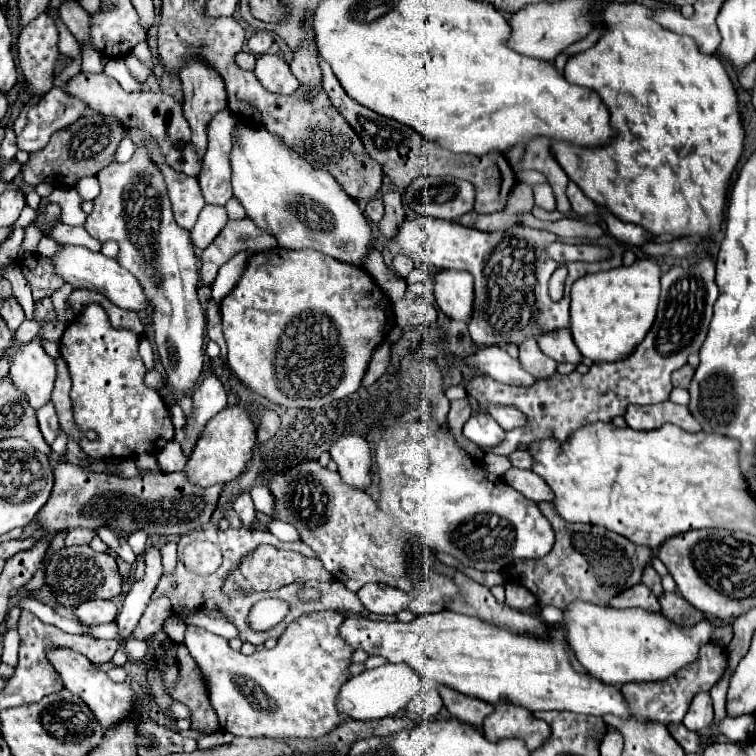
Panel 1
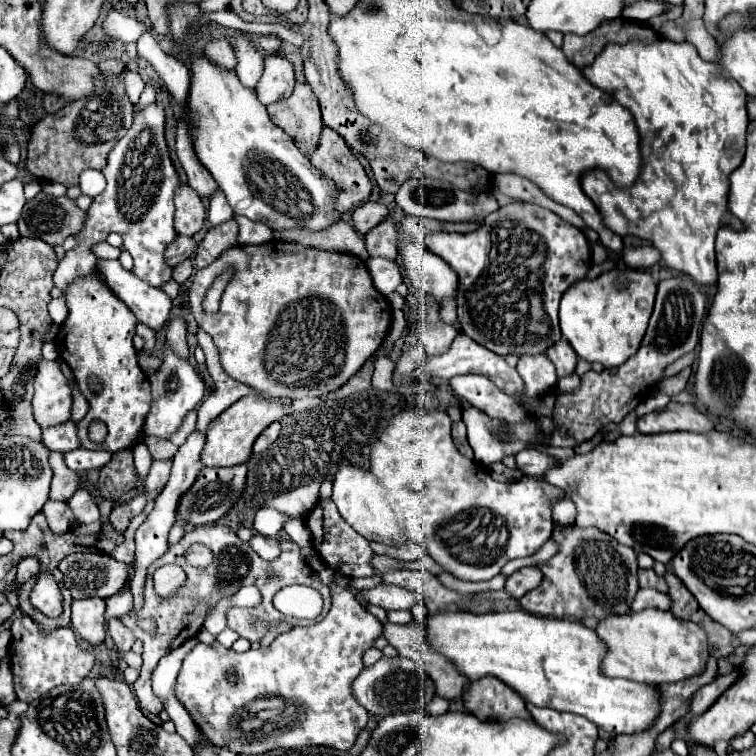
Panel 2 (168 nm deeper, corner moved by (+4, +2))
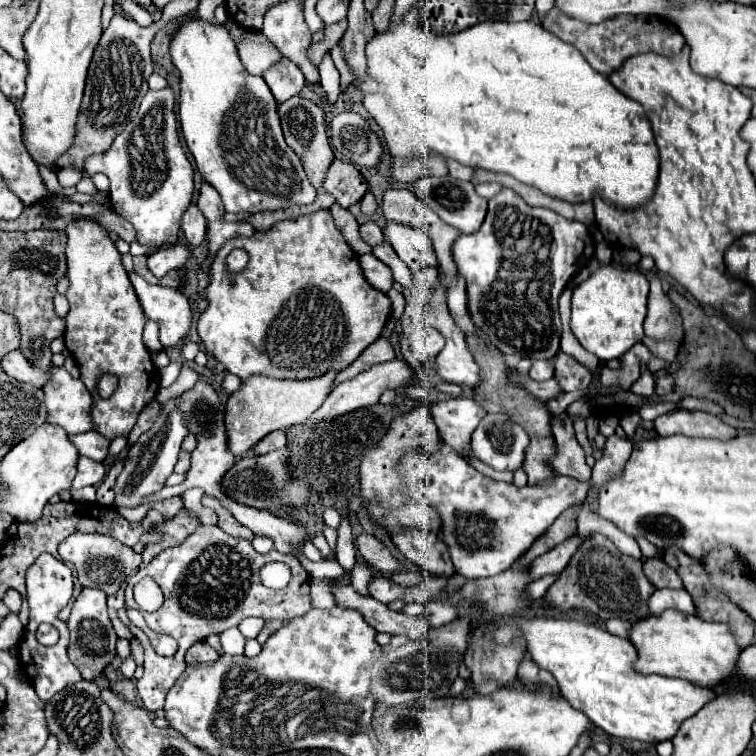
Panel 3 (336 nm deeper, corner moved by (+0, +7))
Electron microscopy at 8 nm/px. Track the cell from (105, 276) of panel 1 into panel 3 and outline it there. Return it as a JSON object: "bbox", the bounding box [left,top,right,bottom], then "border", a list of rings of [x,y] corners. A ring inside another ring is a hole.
{"bbox":[130,273,192,347],"border":[[[130,273],[130,283],[146,317],[160,325],[160,343],[164,347],[174,347],[190,329],[192,311],[188,299],[180,289],[150,285],[136,273]]]}

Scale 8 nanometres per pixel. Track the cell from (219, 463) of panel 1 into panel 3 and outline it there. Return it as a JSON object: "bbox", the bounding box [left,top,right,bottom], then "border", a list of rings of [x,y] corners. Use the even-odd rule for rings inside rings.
{"bbox":[224,373,336,459],"border":[[[326,373],[310,381],[286,381],[286,379],[272,379],[272,377],[262,377],[262,375],[246,379],[244,385],[234,395],[228,397],[226,411],[224,411],[228,451],[236,459],[240,459],[264,435],[276,429],[288,429],[292,425],[304,423],[328,397],[334,377],[336,373]]]}

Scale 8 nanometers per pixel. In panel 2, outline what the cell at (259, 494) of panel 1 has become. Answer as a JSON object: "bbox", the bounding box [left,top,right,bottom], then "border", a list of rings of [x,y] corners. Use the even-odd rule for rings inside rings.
{"bbox":[284,518,310,546],"border":[[[290,518],[284,526],[284,532],[290,536],[292,542],[298,546],[308,546],[310,544],[310,534],[306,534],[306,524],[300,518]]]}

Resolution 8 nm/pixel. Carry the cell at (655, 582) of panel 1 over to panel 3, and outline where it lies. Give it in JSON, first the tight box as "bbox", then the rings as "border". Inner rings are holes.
{"bbox":[644,559,682,589],"border":[[[644,559],[644,575],[656,587],[668,589],[682,589],[682,581],[674,569],[670,569],[662,559]]]}

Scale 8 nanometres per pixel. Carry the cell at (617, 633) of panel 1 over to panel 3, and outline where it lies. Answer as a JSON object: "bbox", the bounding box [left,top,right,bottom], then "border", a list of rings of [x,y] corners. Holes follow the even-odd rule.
{"bbox":[628,609,740,687],"border":[[[666,609],[662,611],[662,615],[648,615],[634,621],[628,639],[638,651],[638,659],[634,661],[634,669],[638,673],[678,677],[698,687],[720,683],[722,677],[726,677],[726,673],[734,669],[734,661],[740,653],[728,625],[708,623],[698,619],[696,615],[686,615],[674,609]]]}

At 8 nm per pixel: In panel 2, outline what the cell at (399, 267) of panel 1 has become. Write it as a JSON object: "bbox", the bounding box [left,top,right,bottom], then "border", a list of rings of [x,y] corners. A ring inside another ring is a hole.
{"bbox":[366,258,402,296],"border":[[[368,258],[366,266],[370,270],[374,288],[384,296],[392,294],[396,290],[396,286],[402,282],[402,270],[400,270],[398,262],[392,262],[386,258]]]}

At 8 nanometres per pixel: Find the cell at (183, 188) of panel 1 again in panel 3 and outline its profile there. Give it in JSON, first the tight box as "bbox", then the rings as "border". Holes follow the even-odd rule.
{"bbox":[182,203,206,245],"border":[[[192,203],[182,215],[182,233],[188,245],[200,245],[206,237],[206,217],[196,203]]]}

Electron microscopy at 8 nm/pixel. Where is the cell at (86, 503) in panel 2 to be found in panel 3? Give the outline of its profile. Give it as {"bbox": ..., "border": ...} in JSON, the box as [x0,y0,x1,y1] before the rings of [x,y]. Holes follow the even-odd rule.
{"bbox":[72,457,106,489],"border":[[[80,457],[78,459],[78,473],[76,473],[74,481],[72,481],[72,487],[82,489],[86,485],[98,485],[104,479],[104,473],[106,473],[106,469],[104,469],[102,463]]]}

